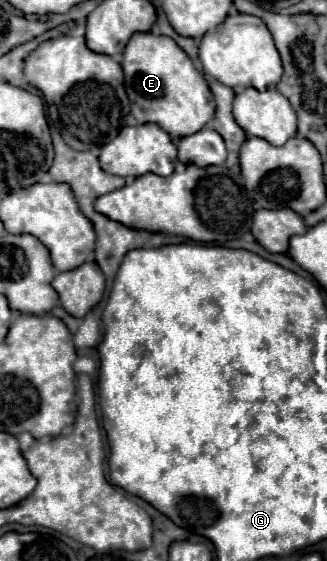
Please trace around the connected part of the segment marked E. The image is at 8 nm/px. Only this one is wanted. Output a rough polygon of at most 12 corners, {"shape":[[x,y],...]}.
{"shape":[[133,36],[121,66],[139,124],[171,138],[215,114],[209,84],[169,36]]}

